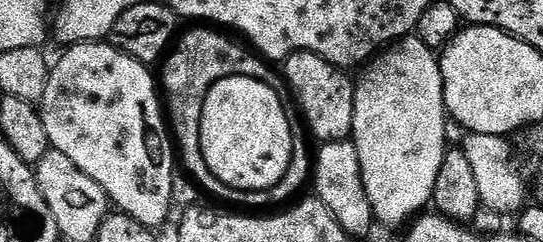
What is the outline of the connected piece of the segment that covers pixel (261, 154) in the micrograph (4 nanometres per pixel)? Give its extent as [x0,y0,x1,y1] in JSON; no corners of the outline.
[201,77,293,194]

